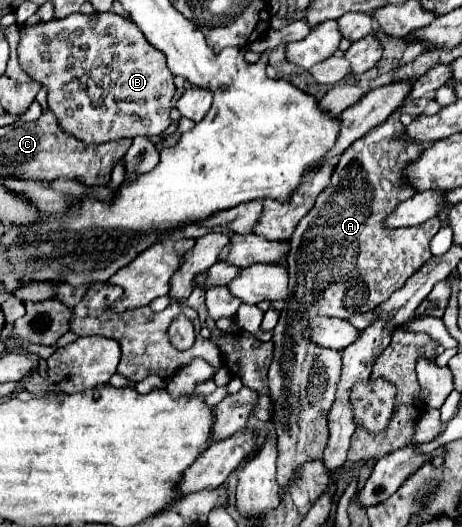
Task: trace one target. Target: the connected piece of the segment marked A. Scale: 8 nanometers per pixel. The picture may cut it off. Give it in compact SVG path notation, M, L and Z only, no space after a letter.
M393 112L383 124L367 132L355 144L351 144L331 178L331 184L319 194L313 210L301 220L299 228L291 238L291 252L287 256L289 270L289 298L285 300L285 308L279 316L277 326L273 328L273 344L275 356L269 366L269 398L273 406L271 422L277 432L277 480L279 480L279 496L287 490L287 484L295 480L297 470L303 462L323 460L323 448L329 440L327 416L335 402L337 384L341 378L341 354L323 346L313 344L307 336L307 320L311 316L331 316L331 318L349 318L351 314L375 310L383 300L403 288L407 278L421 268L429 258L429 242L441 228L439 218L429 218L419 226L405 228L387 228L385 220L407 198L415 196L415 188L403 178L405 166L413 164L421 152L427 148L423 142L409 142L405 136L405 126L399 122L401 112Z

